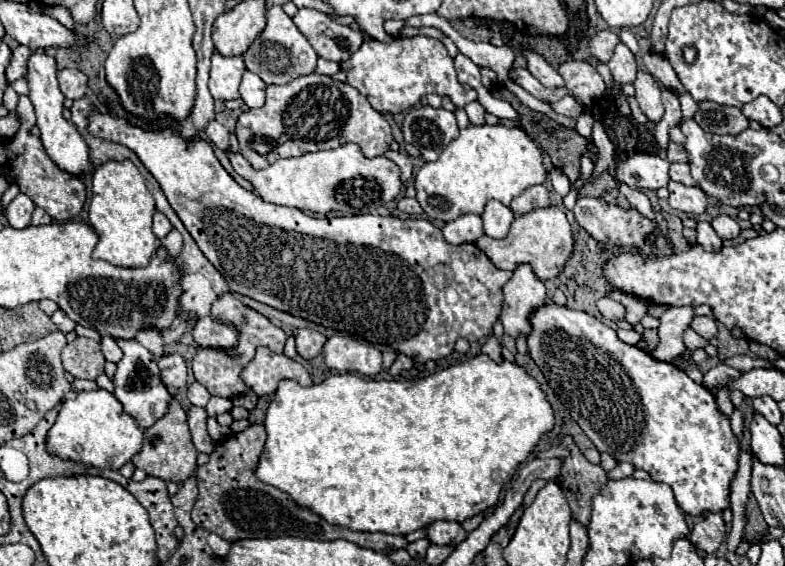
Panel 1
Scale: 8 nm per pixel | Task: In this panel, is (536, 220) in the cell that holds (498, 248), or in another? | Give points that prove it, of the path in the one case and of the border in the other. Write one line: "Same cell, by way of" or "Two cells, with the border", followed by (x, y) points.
Same cell, by way of (518, 241)

